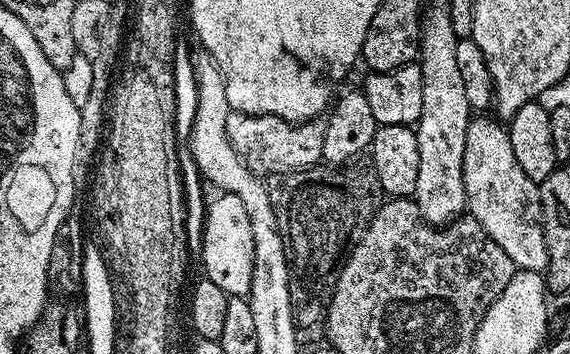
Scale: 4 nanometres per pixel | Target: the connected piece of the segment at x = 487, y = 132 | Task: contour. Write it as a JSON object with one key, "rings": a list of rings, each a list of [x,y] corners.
{"rings":[[[472,117],[469,128],[465,132],[465,156],[463,157],[463,179],[467,193],[467,210],[470,217],[485,228],[485,232],[497,244],[501,244],[501,252],[509,256],[509,260],[520,270],[546,271],[547,249],[543,235],[543,213],[541,212],[541,196],[539,183],[529,180],[525,172],[521,172],[521,164],[517,164],[517,156],[513,152],[513,144],[507,135],[507,126],[500,124],[494,117]]]}

